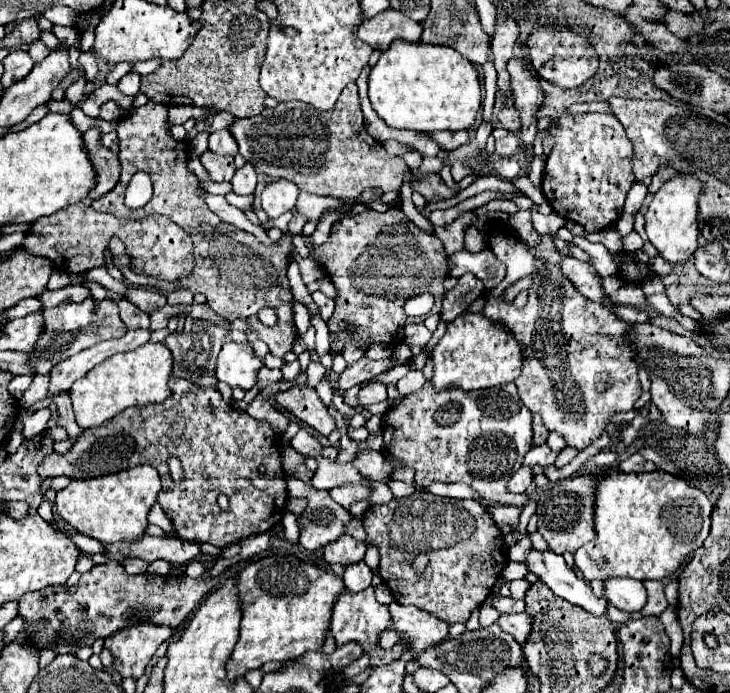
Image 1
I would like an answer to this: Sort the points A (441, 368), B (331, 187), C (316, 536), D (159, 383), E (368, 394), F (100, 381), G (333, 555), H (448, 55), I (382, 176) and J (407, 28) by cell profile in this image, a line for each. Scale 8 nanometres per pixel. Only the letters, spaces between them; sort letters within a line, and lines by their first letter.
A
B I
C
D F
E
G
H
J

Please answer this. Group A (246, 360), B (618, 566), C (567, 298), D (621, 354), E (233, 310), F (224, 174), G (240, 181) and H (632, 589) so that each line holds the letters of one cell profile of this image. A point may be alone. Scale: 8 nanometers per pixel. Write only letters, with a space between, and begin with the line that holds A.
A
B
C D
E
F
G
H

